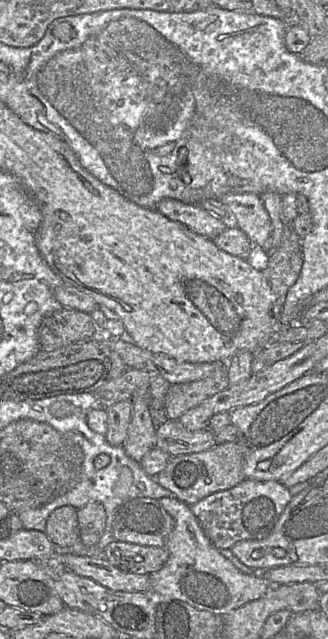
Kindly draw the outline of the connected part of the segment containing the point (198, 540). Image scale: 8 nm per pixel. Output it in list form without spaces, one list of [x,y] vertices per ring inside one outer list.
[[[163,497],[158,502],[173,518],[174,527],[165,546],[169,555],[167,562],[160,570],[149,575],[149,593],[155,597],[156,601],[180,600],[198,610],[225,616],[250,601],[262,598],[271,588],[272,585],[263,577],[244,574],[219,552],[219,549],[205,535],[188,504],[178,500],[176,497]]]

